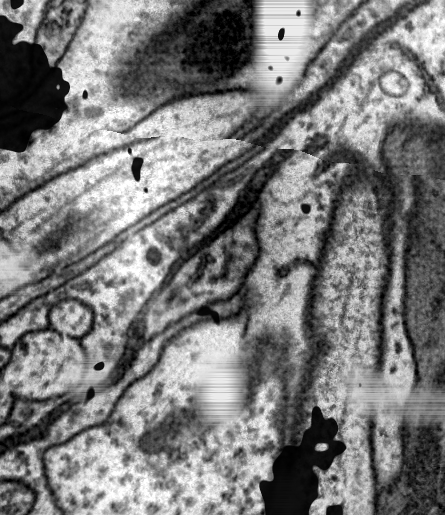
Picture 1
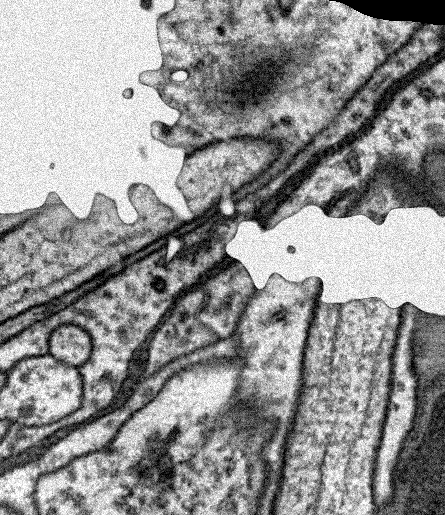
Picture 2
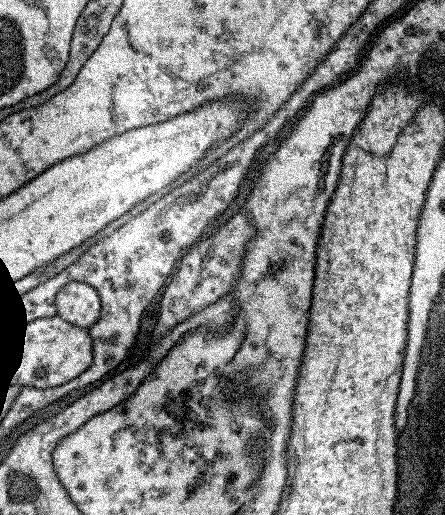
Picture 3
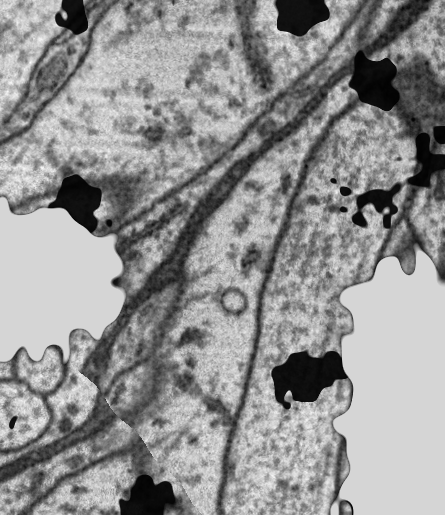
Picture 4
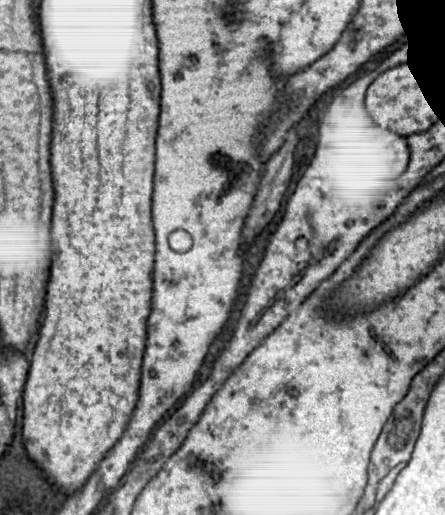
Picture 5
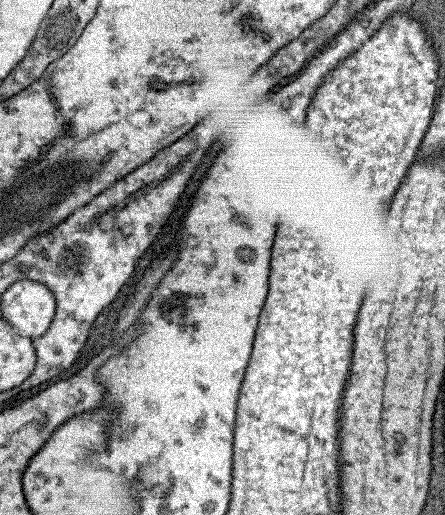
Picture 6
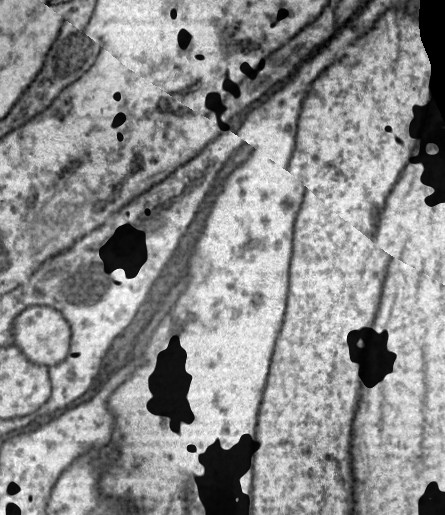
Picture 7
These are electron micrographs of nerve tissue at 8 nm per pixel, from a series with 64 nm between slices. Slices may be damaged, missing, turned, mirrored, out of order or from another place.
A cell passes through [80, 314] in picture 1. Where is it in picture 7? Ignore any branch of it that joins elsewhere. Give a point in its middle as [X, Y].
[42, 333]

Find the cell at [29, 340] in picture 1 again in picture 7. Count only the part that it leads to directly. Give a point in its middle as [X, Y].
[5, 385]

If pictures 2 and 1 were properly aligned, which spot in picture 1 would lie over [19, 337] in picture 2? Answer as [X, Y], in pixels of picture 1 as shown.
[15, 314]

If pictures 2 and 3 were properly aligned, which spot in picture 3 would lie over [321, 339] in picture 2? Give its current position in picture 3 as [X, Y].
[332, 282]

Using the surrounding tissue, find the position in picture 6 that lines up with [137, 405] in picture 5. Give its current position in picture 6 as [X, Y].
[317, 98]

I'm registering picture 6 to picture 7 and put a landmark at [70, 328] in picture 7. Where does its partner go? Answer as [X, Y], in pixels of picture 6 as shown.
[53, 304]

